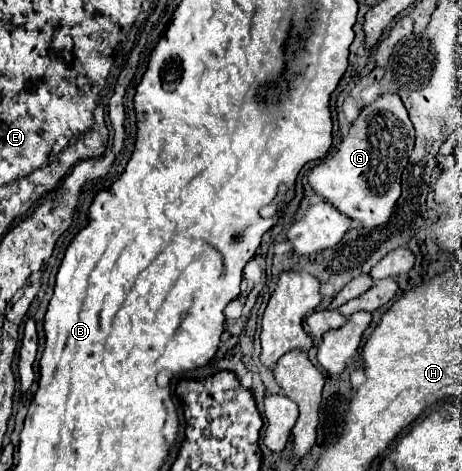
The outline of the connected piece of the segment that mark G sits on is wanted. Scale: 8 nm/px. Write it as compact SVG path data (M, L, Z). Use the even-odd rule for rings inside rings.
M382 94L376 102L362 108L360 116L354 120L348 136L338 146L338 152L332 158L326 158L312 168L308 182L326 202L334 204L342 214L352 220L358 220L366 228L376 228L388 222L396 200L400 198L400 176L408 164L408 156L414 148L414 128L408 118L408 110L396 94Z

